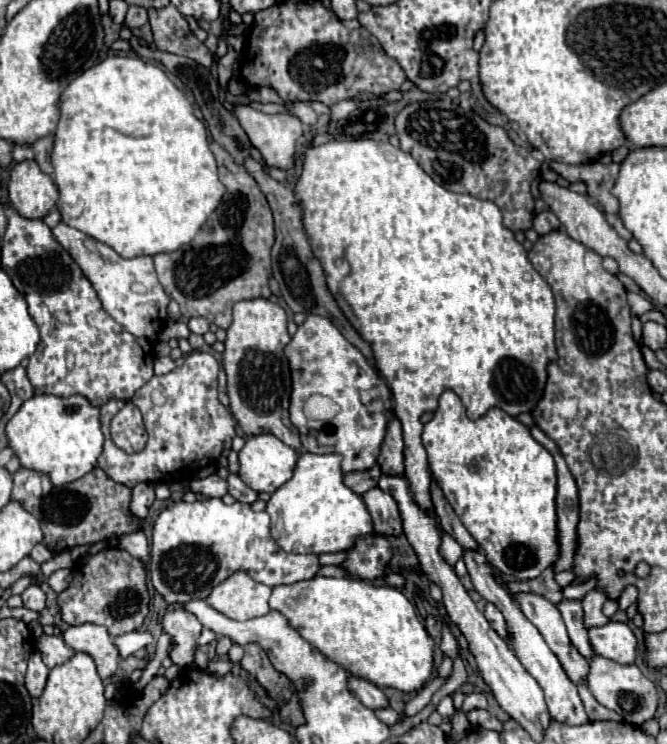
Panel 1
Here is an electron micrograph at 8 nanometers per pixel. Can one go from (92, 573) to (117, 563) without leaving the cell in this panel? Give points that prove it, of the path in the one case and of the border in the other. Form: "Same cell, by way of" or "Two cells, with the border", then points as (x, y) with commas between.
Same cell, by way of (110, 577)

